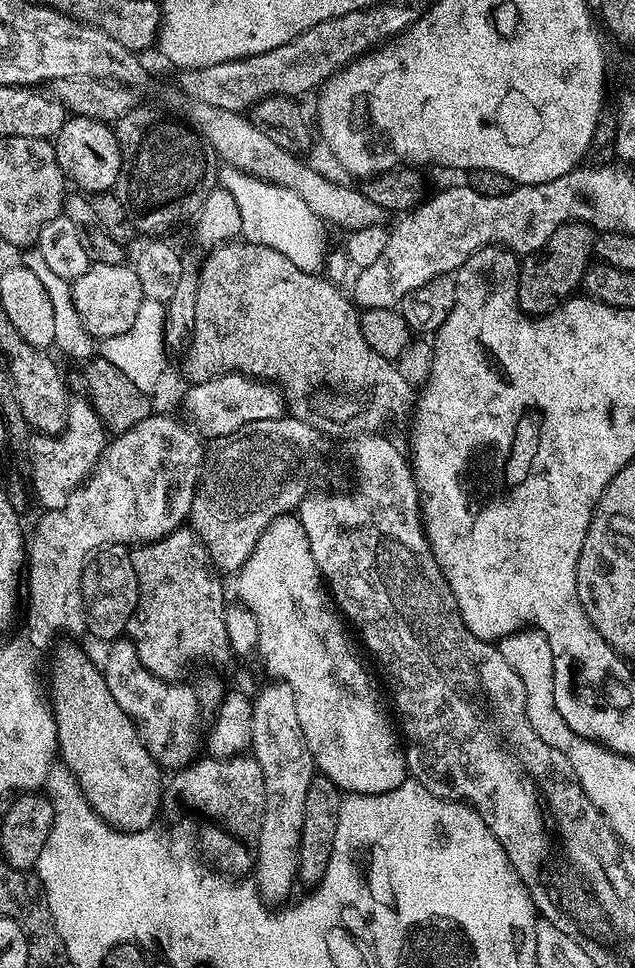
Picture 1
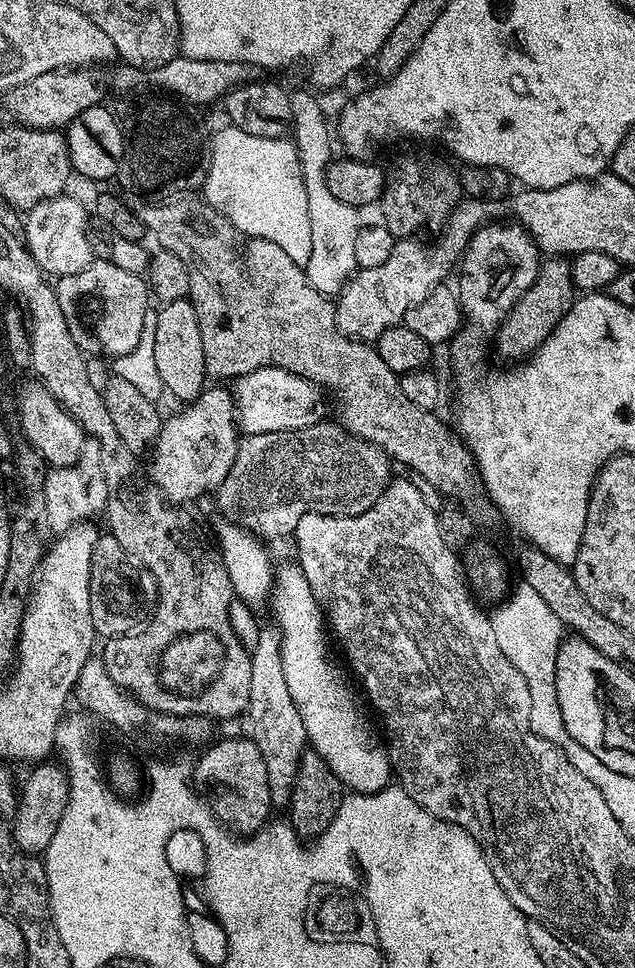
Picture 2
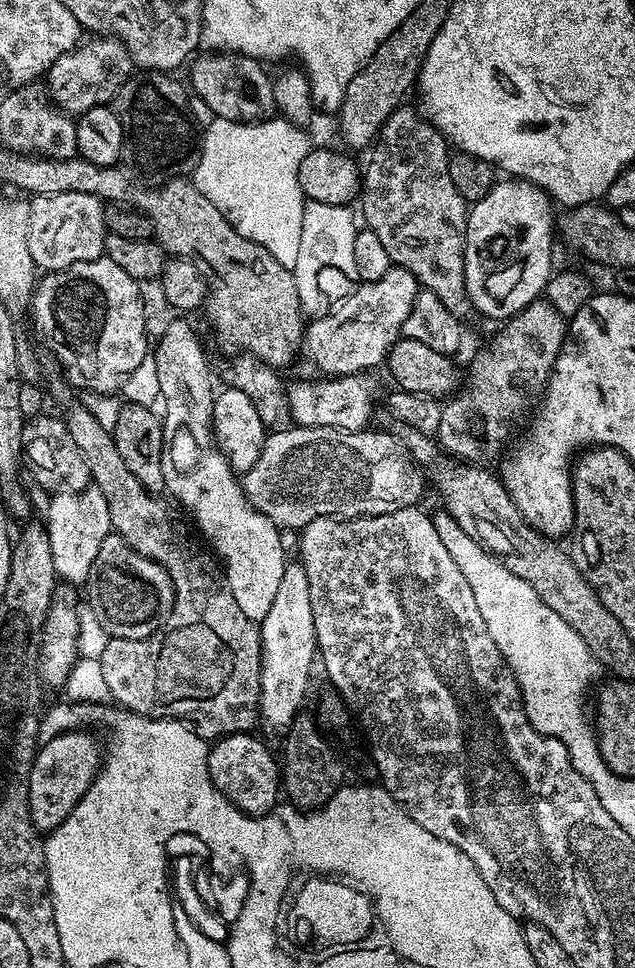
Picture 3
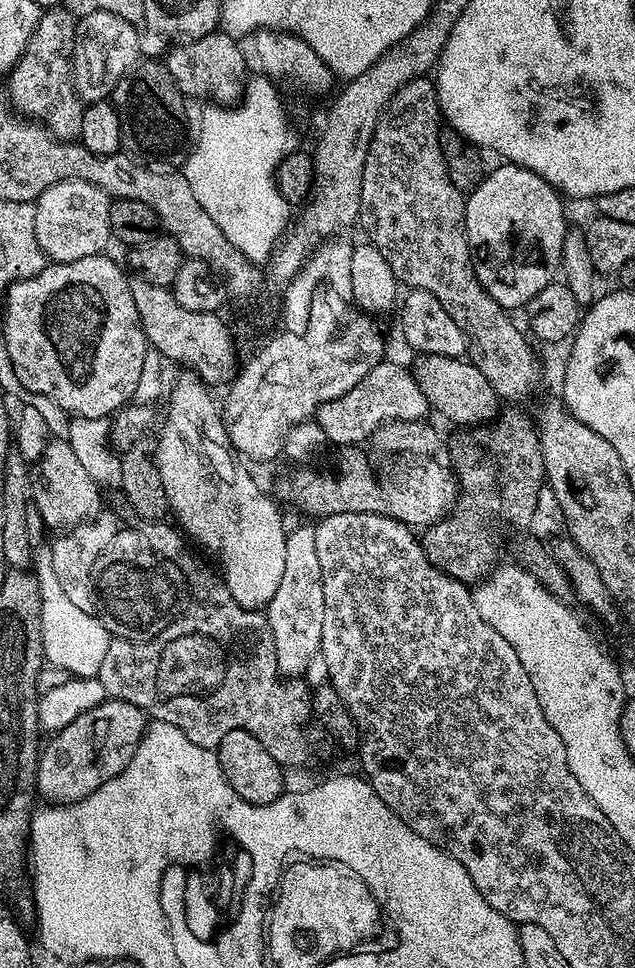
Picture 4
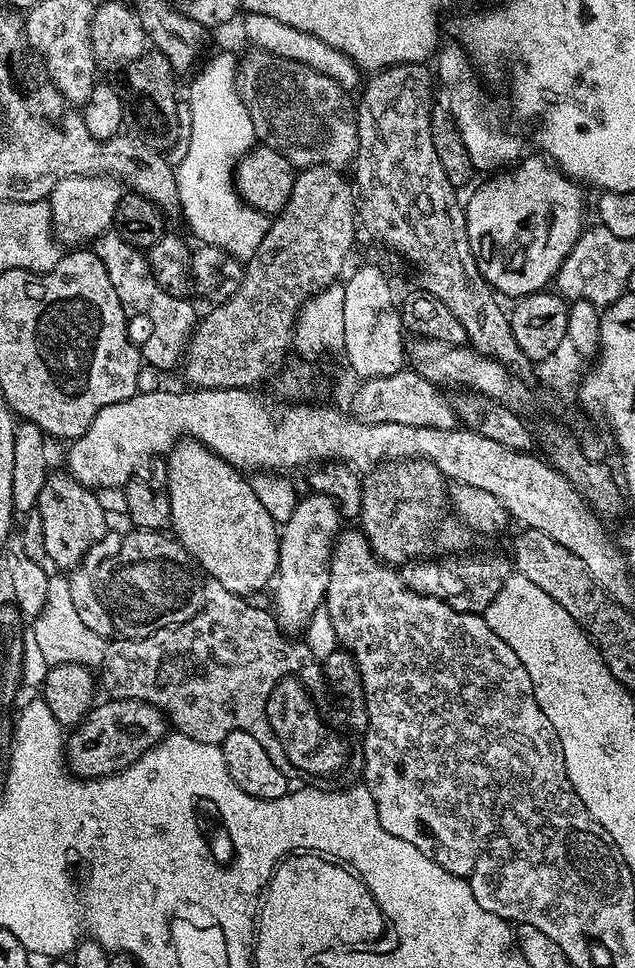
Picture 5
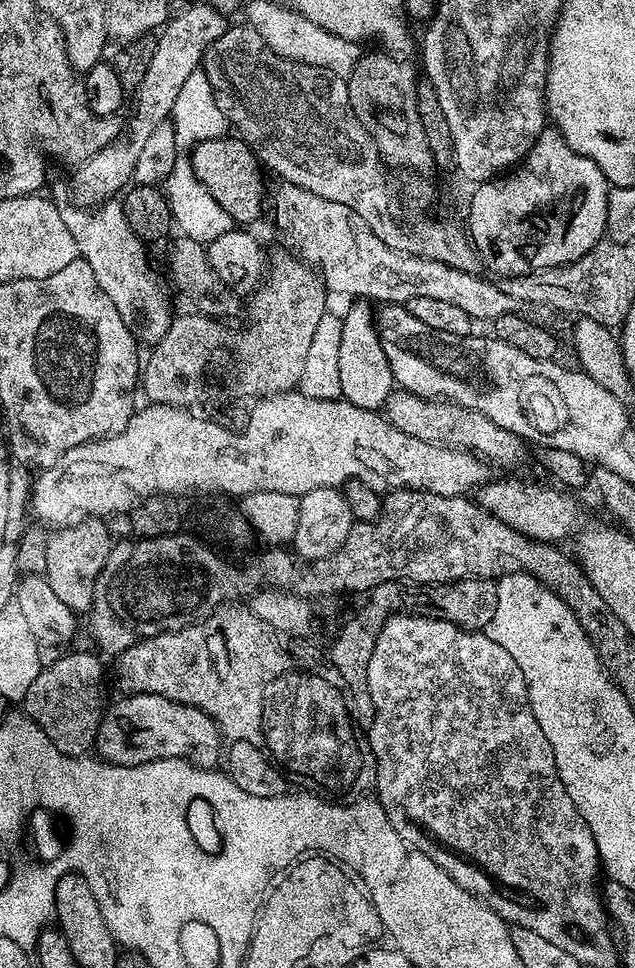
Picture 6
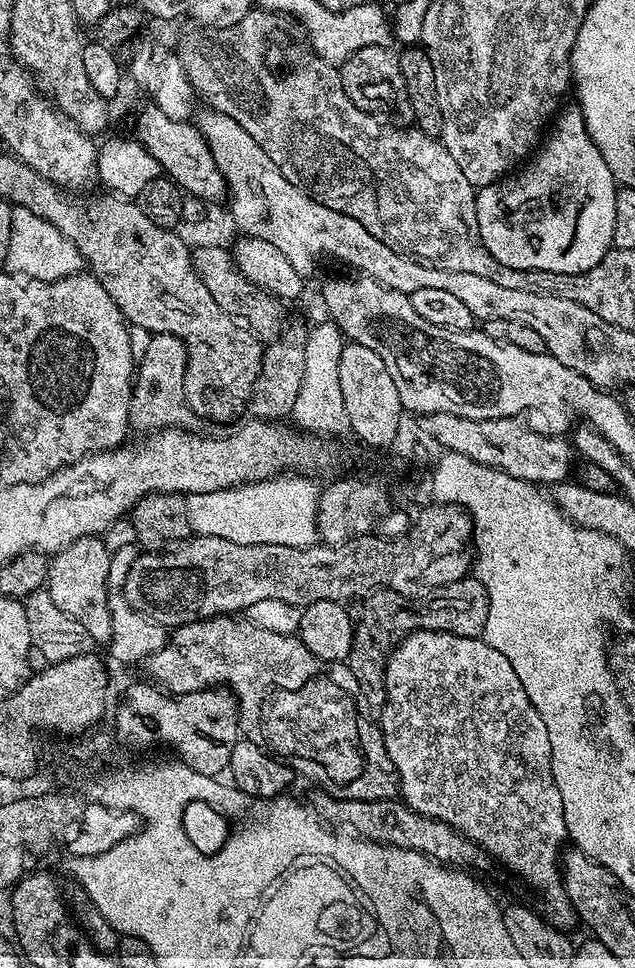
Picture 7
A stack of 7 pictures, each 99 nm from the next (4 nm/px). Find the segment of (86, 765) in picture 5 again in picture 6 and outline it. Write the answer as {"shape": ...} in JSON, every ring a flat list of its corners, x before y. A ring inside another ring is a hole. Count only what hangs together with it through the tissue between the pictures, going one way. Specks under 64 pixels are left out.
{"shape":[[158,694,125,695,100,719,94,752,101,761,118,766,176,762,190,757,199,768,215,769,222,760,222,737,216,723,202,710],[221,744,221,748,220,748],[192,752,192,756,190,755]]}

